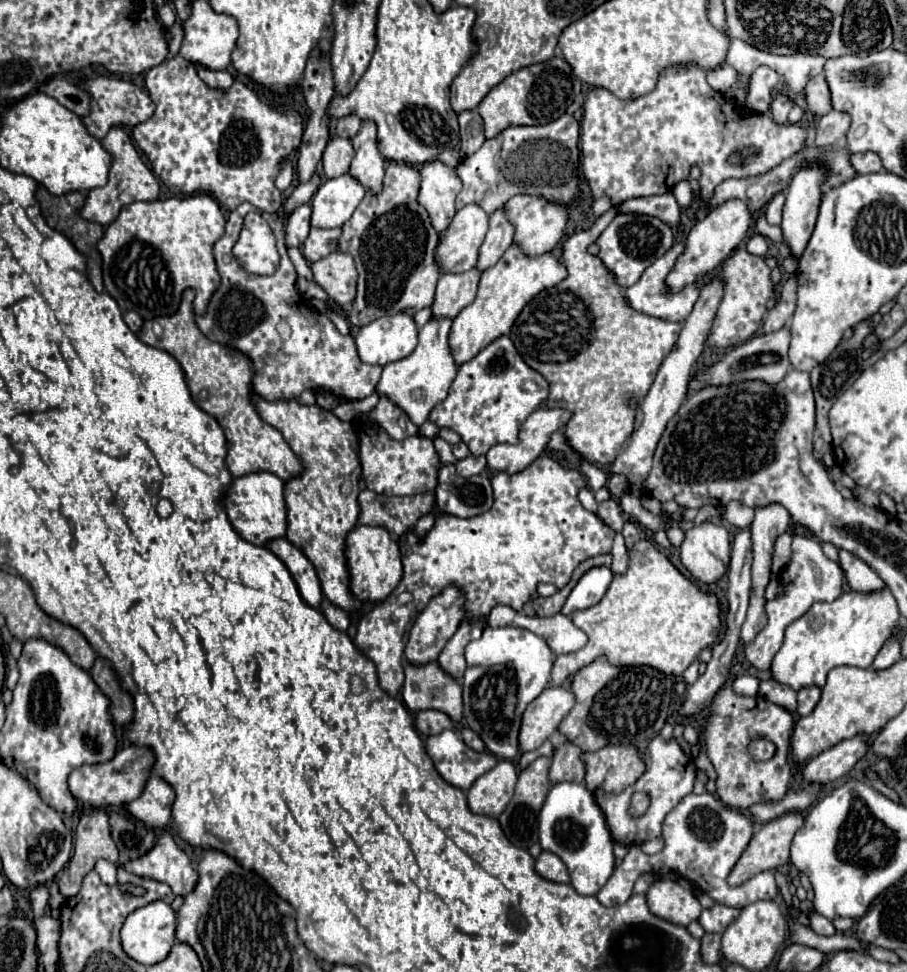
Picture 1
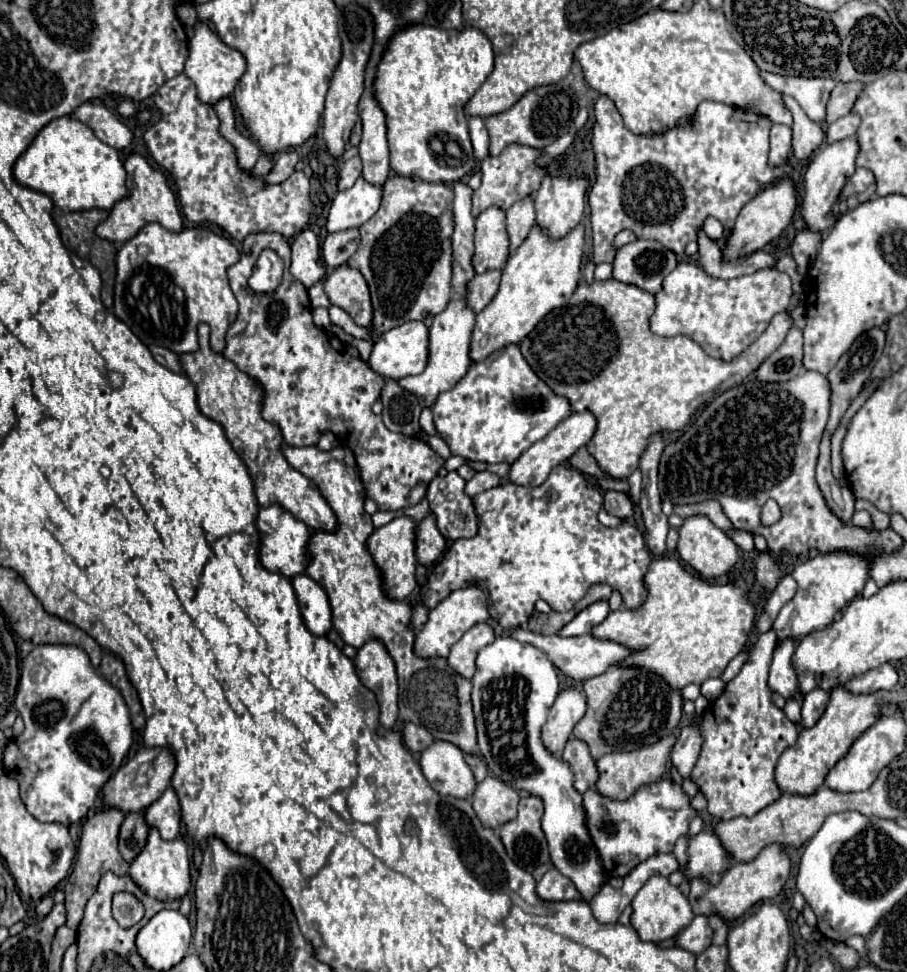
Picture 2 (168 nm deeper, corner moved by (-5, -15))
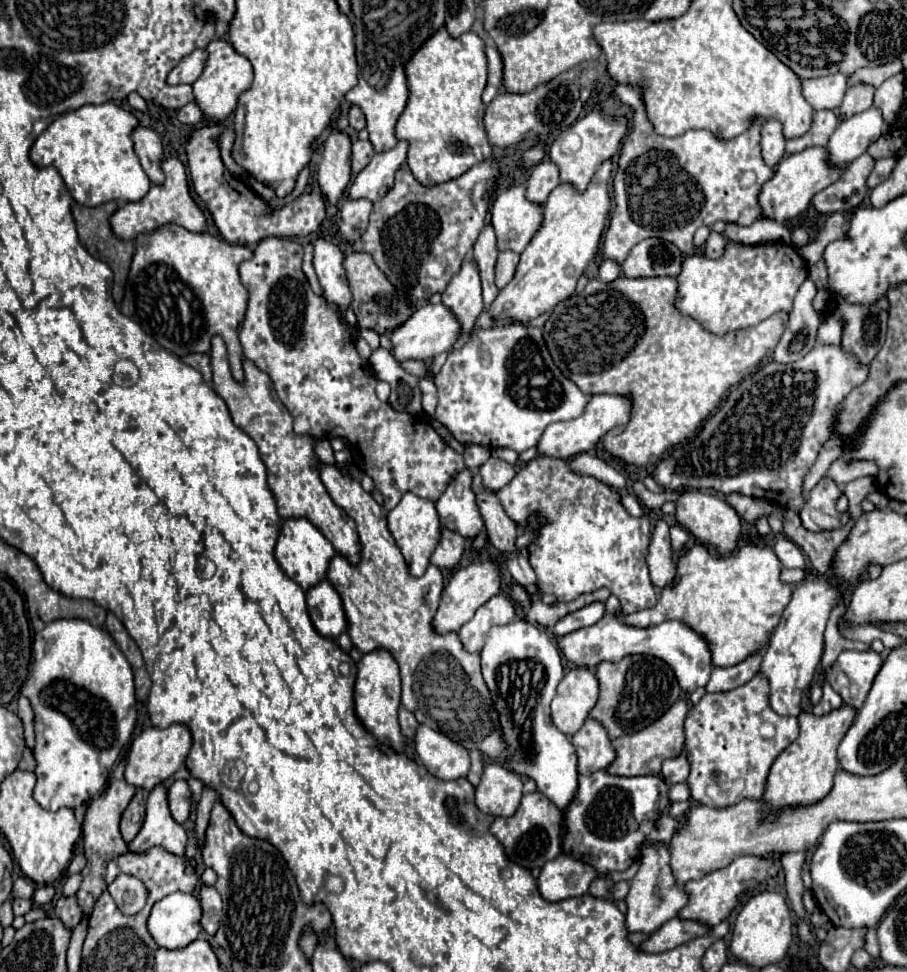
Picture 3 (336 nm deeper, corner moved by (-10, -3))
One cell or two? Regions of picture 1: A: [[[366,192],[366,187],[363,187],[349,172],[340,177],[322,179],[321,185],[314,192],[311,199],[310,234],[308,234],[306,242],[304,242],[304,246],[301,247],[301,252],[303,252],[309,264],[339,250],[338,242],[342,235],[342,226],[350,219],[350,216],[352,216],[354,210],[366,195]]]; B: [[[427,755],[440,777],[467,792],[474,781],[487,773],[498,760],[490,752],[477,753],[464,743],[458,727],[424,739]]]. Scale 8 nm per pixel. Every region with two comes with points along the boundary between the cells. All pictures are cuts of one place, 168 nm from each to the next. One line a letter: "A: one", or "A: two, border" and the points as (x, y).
A: two, border (311, 227), (332, 228), (339, 226), (341, 228)
B: one

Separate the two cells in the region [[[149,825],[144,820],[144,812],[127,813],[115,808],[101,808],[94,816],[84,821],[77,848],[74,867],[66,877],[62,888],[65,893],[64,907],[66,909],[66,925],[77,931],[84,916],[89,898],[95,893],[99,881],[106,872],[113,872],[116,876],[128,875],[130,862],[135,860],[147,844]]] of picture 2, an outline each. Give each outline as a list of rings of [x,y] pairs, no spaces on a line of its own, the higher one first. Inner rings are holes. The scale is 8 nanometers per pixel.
[[[106,807],[84,821],[80,837],[78,837],[79,848],[77,848],[74,867],[62,884],[65,893],[66,925],[72,928],[72,931],[78,930],[87,901],[95,893],[101,876],[106,872],[113,872],[116,876],[128,875],[130,863],[123,860],[118,849],[120,826],[125,816],[120,810]]]
[[[144,812],[127,813],[120,826],[118,849],[125,862],[130,863],[139,856],[147,844],[149,825],[144,820]]]

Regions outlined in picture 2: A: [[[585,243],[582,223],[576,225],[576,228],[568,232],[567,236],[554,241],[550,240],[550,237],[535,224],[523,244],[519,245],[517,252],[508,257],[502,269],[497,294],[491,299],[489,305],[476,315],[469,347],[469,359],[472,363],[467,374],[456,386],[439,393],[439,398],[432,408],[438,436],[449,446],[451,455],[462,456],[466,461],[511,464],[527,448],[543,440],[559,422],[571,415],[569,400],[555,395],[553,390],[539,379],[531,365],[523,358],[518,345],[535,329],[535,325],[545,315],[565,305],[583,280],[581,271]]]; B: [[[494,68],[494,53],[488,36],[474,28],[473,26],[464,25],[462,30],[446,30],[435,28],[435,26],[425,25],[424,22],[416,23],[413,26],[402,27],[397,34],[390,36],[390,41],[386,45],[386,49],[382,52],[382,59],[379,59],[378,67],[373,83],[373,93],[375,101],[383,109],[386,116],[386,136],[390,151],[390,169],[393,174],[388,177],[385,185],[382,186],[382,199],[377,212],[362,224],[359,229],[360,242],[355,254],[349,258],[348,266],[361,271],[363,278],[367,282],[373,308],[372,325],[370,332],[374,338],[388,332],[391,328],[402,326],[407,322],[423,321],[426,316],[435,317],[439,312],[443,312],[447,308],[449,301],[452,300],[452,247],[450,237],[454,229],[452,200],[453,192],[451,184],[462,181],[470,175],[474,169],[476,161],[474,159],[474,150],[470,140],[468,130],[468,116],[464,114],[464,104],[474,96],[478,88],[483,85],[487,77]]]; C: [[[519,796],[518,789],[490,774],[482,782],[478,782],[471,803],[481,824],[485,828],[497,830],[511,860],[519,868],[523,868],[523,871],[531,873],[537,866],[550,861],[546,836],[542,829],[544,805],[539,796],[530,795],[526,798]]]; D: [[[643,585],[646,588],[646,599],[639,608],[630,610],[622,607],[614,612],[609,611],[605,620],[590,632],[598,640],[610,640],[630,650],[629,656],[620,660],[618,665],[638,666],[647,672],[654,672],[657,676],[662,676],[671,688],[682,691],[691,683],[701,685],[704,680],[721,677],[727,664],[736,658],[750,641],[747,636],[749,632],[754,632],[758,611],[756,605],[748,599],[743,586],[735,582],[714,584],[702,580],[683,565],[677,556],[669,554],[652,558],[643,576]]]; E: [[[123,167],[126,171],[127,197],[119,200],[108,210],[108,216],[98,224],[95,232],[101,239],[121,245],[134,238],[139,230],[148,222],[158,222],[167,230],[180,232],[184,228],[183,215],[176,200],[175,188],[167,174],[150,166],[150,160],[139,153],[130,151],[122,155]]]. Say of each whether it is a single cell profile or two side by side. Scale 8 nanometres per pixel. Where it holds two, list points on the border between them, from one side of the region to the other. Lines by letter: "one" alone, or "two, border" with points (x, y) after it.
A: two, border (517, 345), (515, 343), (507, 344), (492, 351), (483, 359), (472, 363)
B: two, border (393, 174), (422, 179), (450, 184)
C: two, border (520, 798), (515, 817), (505, 822), (497, 830)
D: one
E: one

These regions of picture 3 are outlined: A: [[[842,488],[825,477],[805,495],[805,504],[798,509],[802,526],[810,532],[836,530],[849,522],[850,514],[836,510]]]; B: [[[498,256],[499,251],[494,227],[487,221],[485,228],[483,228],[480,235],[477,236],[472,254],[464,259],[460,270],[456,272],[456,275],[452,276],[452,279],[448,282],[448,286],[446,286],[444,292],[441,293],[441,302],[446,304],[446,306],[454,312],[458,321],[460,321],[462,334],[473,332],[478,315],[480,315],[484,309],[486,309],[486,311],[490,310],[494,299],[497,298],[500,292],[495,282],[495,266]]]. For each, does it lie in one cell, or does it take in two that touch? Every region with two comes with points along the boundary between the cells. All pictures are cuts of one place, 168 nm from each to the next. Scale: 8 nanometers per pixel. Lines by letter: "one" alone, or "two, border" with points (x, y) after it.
A: one
B: two, border (472, 254), (476, 267), (479, 270), (482, 305), (485, 308)

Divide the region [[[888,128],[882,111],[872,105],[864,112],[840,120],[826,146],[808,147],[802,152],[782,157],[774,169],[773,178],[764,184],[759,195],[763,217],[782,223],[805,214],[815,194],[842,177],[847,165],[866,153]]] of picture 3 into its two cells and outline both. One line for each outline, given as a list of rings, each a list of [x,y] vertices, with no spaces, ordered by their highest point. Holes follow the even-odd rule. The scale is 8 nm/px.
[[[874,105],[864,112],[840,120],[825,146],[830,163],[847,167],[858,156],[866,153],[869,146],[885,134],[888,128],[882,111]]]
[[[825,146],[808,147],[802,152],[785,155],[775,167],[773,178],[761,189],[759,203],[763,217],[780,223],[797,219],[805,214],[815,194],[836,182],[846,172],[846,169],[847,167],[830,163]]]

